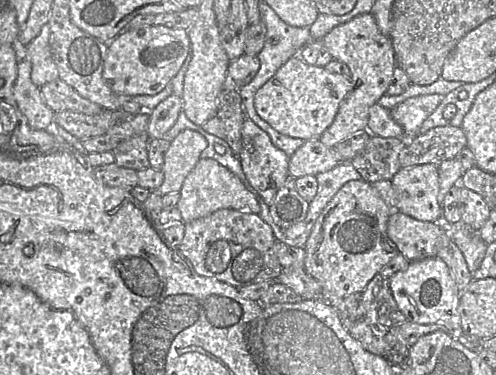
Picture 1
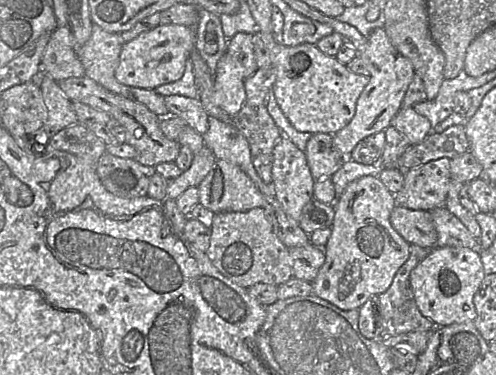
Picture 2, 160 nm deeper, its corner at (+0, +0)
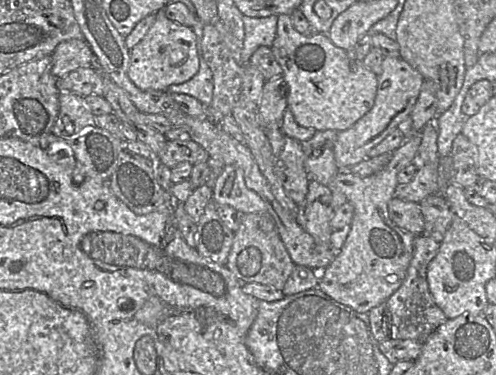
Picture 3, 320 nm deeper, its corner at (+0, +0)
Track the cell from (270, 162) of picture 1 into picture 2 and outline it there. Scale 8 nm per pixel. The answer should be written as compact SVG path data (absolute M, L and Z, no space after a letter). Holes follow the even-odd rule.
M282 135L273 150L272 188L289 218L298 222L303 207L314 198L316 180L304 151Z

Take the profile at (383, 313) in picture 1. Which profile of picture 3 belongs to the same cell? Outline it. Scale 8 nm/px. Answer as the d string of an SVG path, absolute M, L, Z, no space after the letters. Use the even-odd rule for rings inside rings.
M424 234L414 237L413 256L402 285L385 301L394 337L425 343L430 335L448 319L435 303L427 282L427 269L436 256L440 243Z

